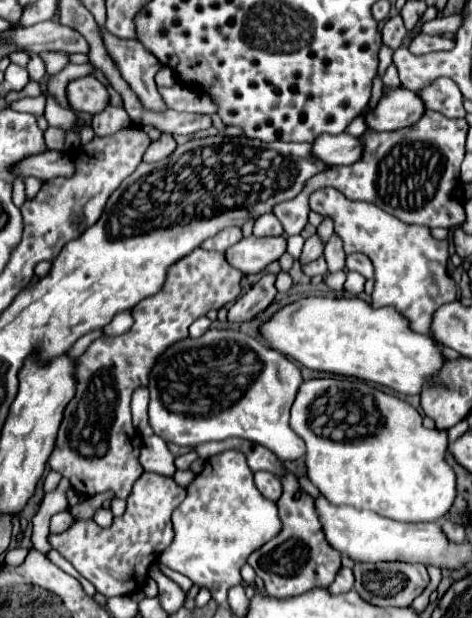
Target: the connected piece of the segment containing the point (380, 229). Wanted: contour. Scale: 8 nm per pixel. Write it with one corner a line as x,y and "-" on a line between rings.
318,189
310,195
312,211
332,217
334,231
344,241
346,253
364,253
374,266
374,293
372,305
392,305
404,315
416,333
430,333
432,313
456,299
456,285
446,273
448,241
438,241
430,235
430,229
418,225
406,225
378,205
346,199
336,189

